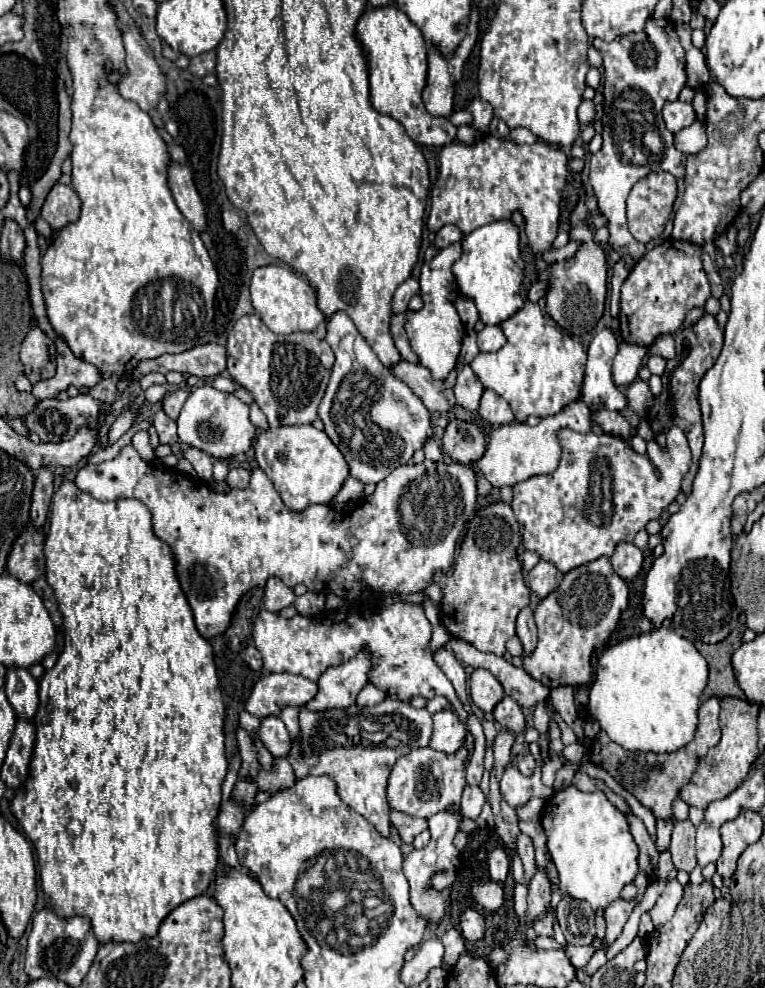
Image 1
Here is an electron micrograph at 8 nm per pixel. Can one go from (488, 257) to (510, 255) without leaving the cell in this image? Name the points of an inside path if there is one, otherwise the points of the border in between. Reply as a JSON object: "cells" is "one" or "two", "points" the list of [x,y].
{"cells":"one","points":[[500,252]]}

